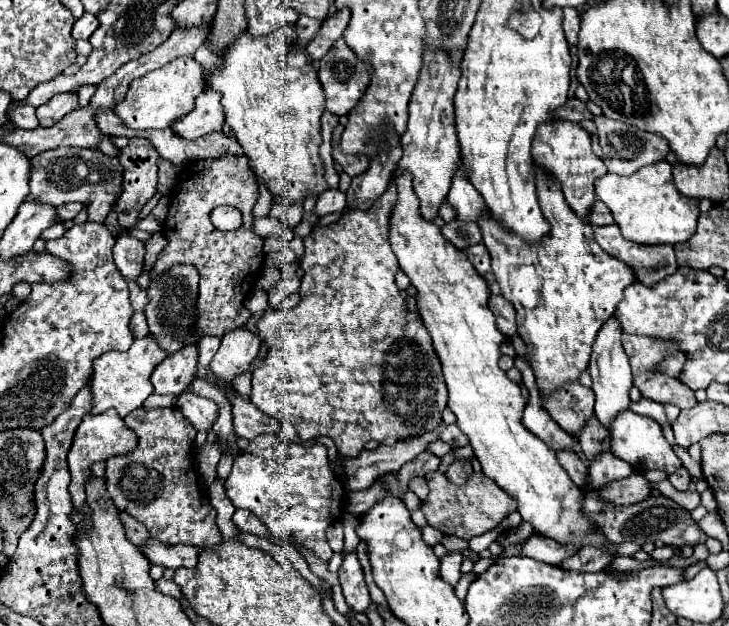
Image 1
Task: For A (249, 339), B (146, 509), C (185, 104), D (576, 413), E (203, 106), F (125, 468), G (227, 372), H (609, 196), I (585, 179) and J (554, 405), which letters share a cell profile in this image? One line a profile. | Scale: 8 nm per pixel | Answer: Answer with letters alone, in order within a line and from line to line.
A G
B F
C
D J
E
H
I

